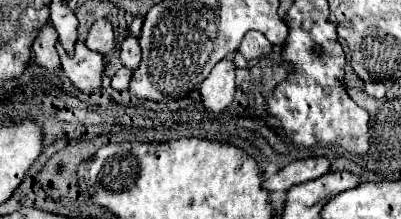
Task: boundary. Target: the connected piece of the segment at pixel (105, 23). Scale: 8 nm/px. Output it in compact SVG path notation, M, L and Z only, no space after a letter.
M96 20L94 26L90 28L88 32L88 38L86 38L86 48L102 54L102 56L108 56L108 52L114 48L114 30L112 30L112 24L110 20Z

